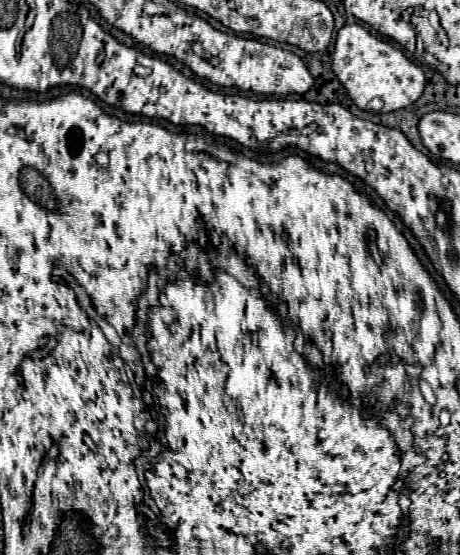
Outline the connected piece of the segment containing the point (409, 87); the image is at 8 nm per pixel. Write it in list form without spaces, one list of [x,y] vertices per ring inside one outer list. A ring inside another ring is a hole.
[[[358,23],[344,25],[338,31],[332,55],[332,69],[360,109],[366,109],[370,99],[380,97],[384,101],[382,113],[392,113],[412,105],[422,95],[426,85],[424,71],[418,65],[414,65],[402,51],[374,37],[366,27]]]

